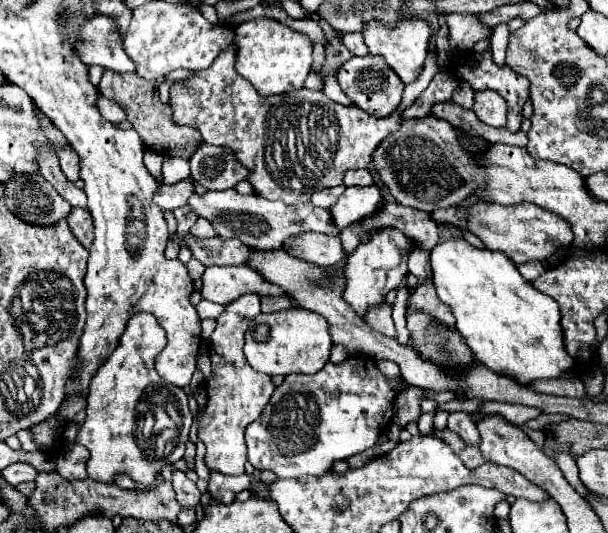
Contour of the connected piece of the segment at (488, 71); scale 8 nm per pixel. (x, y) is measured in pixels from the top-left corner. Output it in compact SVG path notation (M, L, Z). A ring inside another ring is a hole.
M480 40L474 46L474 52L484 54L482 62L474 68L470 68L466 62L460 62L452 68L454 76L458 80L468 80L474 90L492 88L496 90L508 104L508 124L506 128L510 132L520 130L522 122L522 106L528 100L528 80L524 80L520 74L516 74L508 66L496 66L490 56L490 40Z

